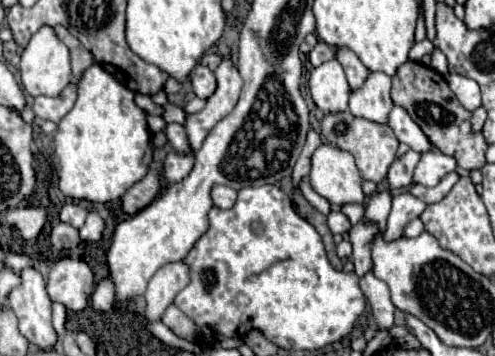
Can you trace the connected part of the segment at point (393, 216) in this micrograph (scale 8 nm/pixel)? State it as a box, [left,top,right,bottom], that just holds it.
[384,193,426,241]

